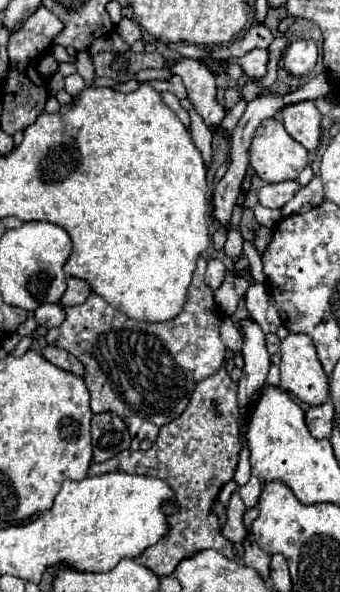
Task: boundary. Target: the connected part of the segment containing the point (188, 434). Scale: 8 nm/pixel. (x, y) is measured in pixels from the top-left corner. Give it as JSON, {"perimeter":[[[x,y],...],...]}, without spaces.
{"perimeter":[[[222,366],[214,376],[208,376],[206,380],[198,382],[196,390],[192,392],[188,408],[176,420],[172,420],[170,424],[160,428],[158,438],[150,450],[126,450],[126,452],[120,452],[118,456],[114,456],[102,464],[90,466],[90,470],[88,470],[90,476],[120,470],[120,472],[128,472],[128,474],[144,474],[144,476],[162,478],[174,490],[174,502],[162,504],[162,512],[164,512],[166,524],[168,524],[166,536],[162,536],[162,540],[158,540],[158,544],[146,548],[142,552],[142,556],[138,556],[138,562],[142,562],[154,574],[168,576],[174,572],[174,568],[178,566],[178,562],[182,558],[192,556],[192,554],[206,550],[206,548],[214,548],[220,554],[224,554],[226,558],[234,558],[232,542],[220,534],[220,522],[218,522],[218,516],[212,512],[212,506],[218,498],[220,488],[232,480],[234,468],[238,464],[238,452],[240,452],[240,428],[238,428],[240,424],[238,424],[238,420],[240,418],[238,418],[238,404],[236,404],[236,382],[232,382],[226,368]]]}

